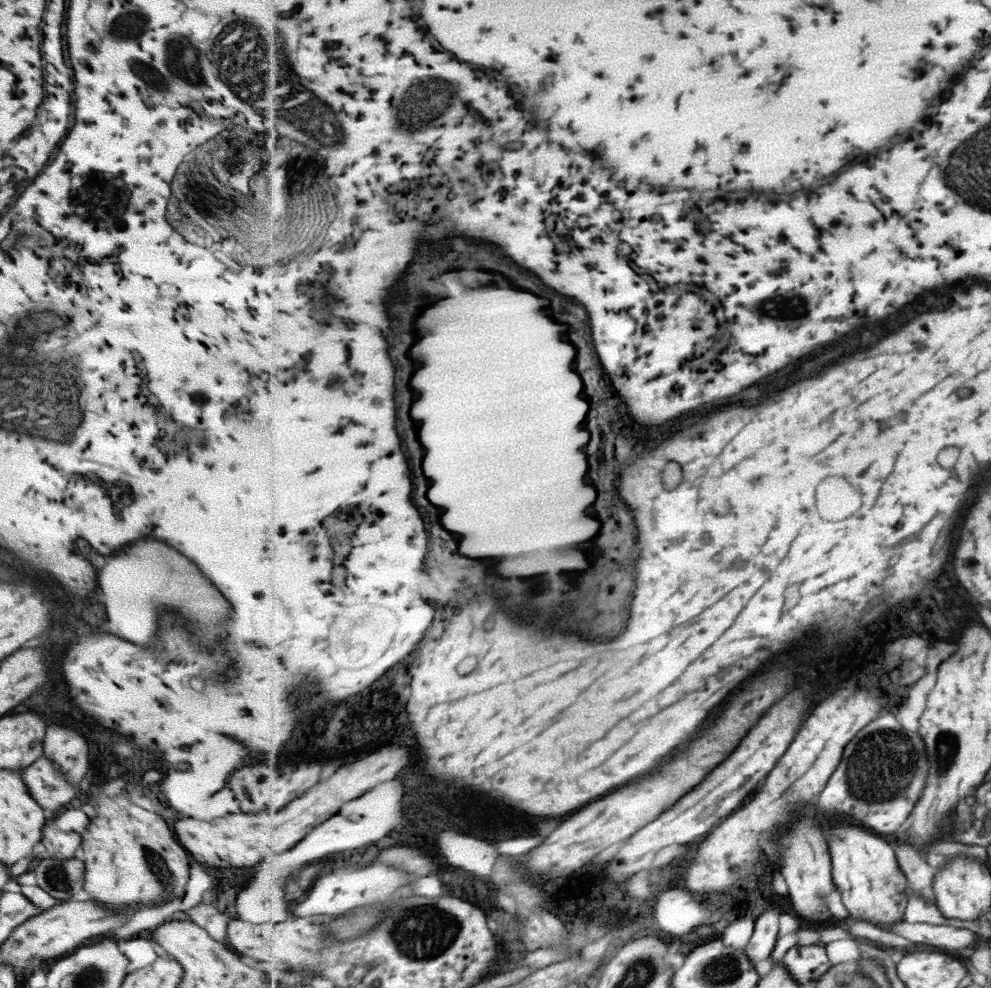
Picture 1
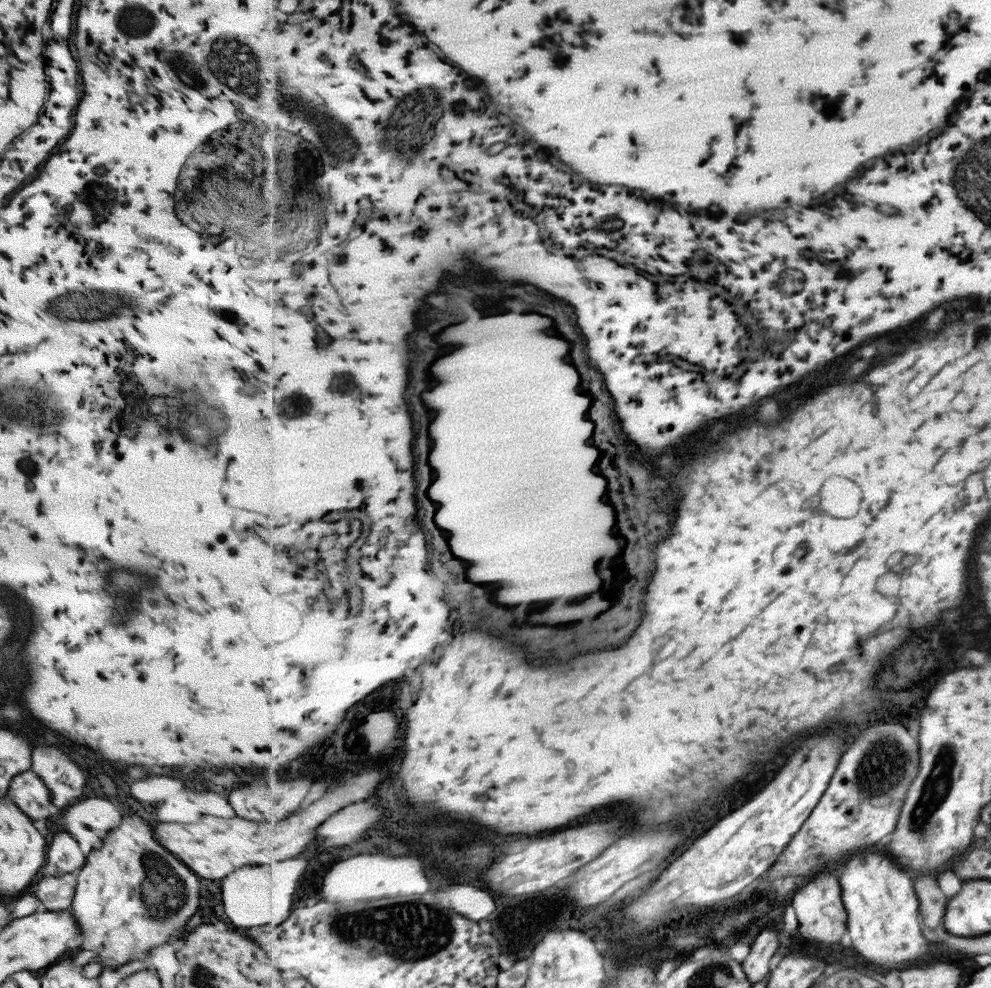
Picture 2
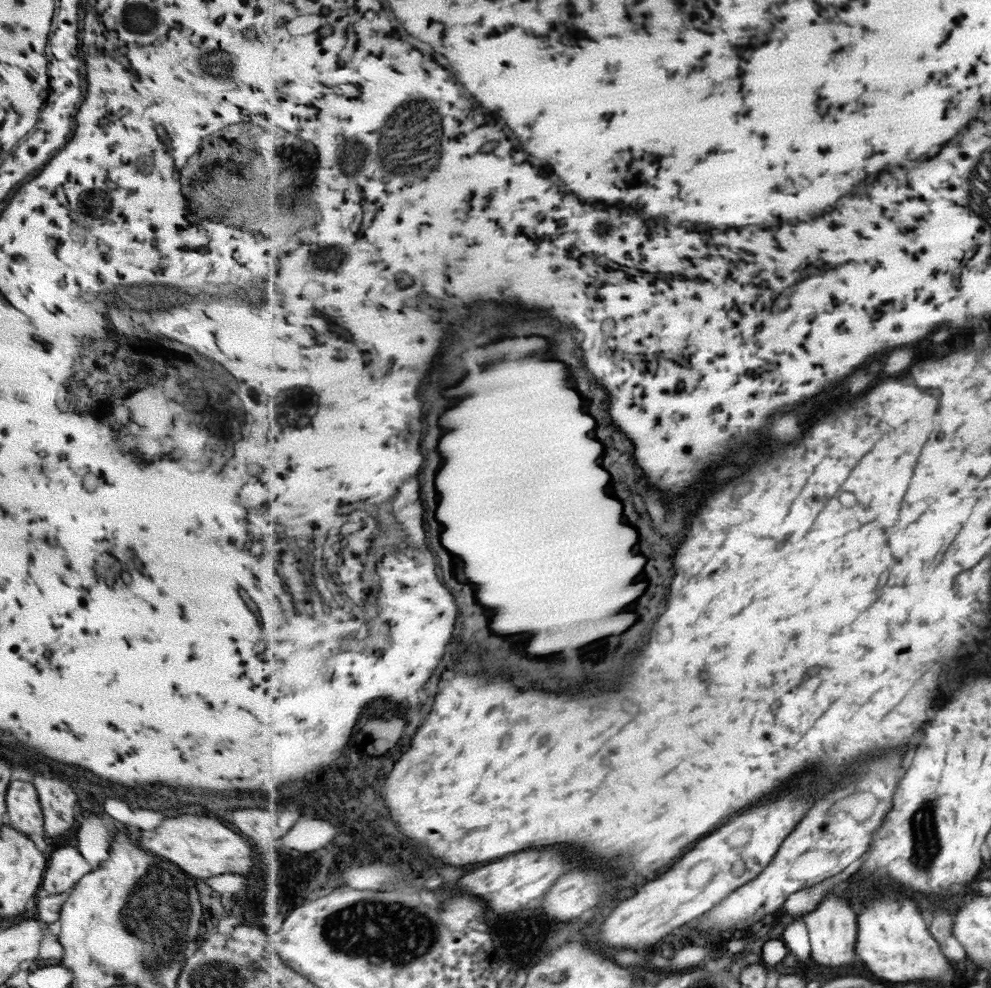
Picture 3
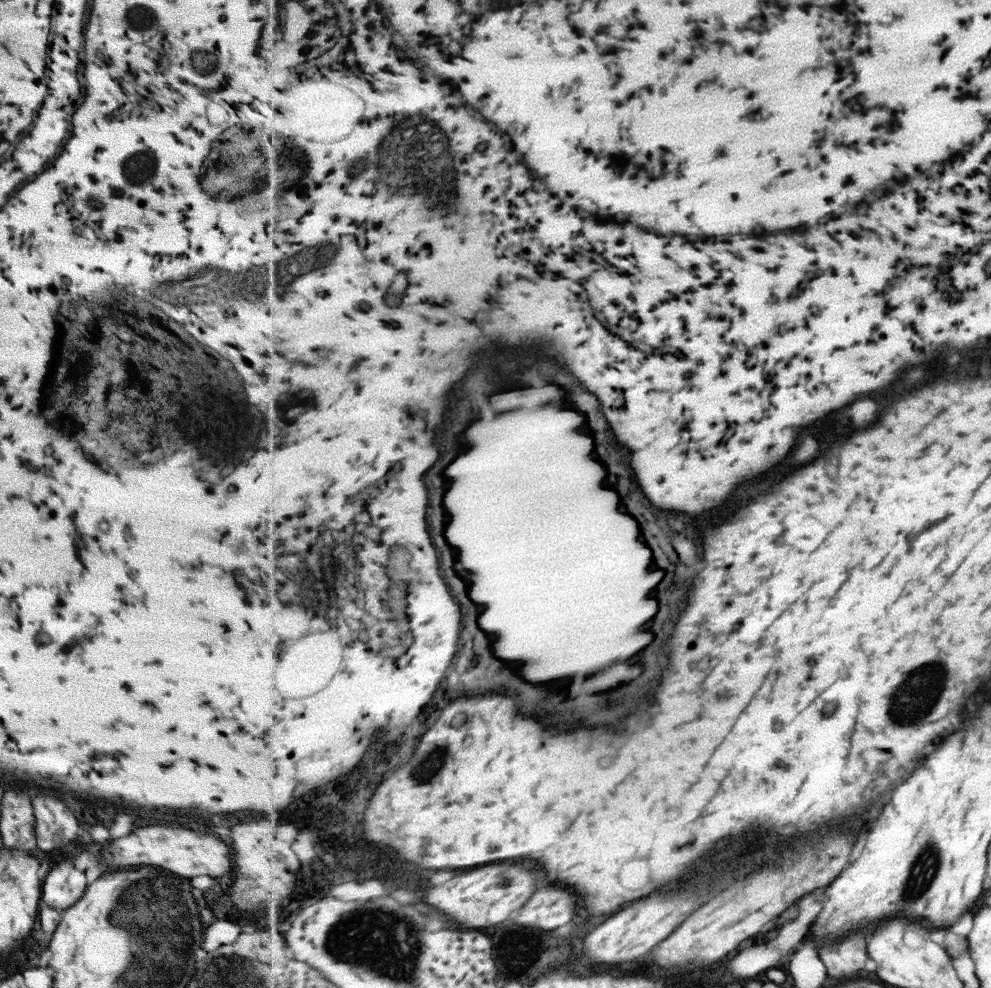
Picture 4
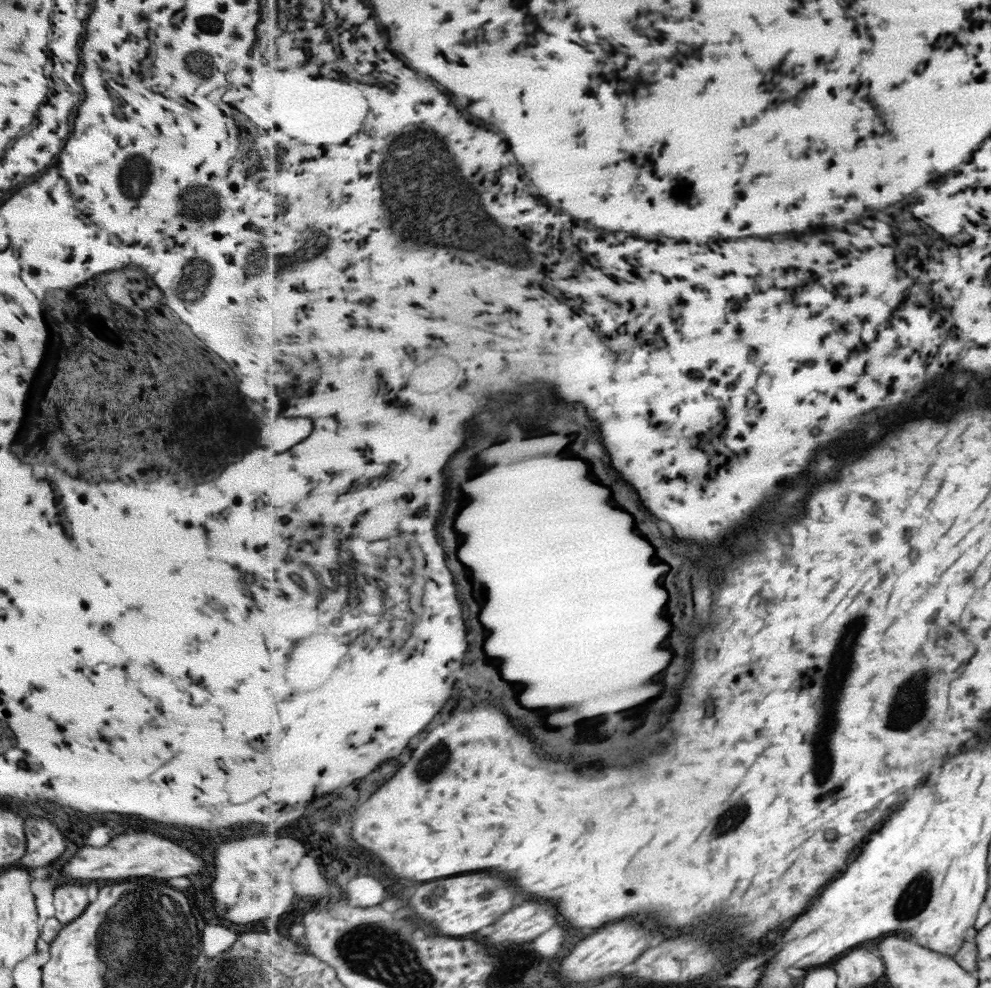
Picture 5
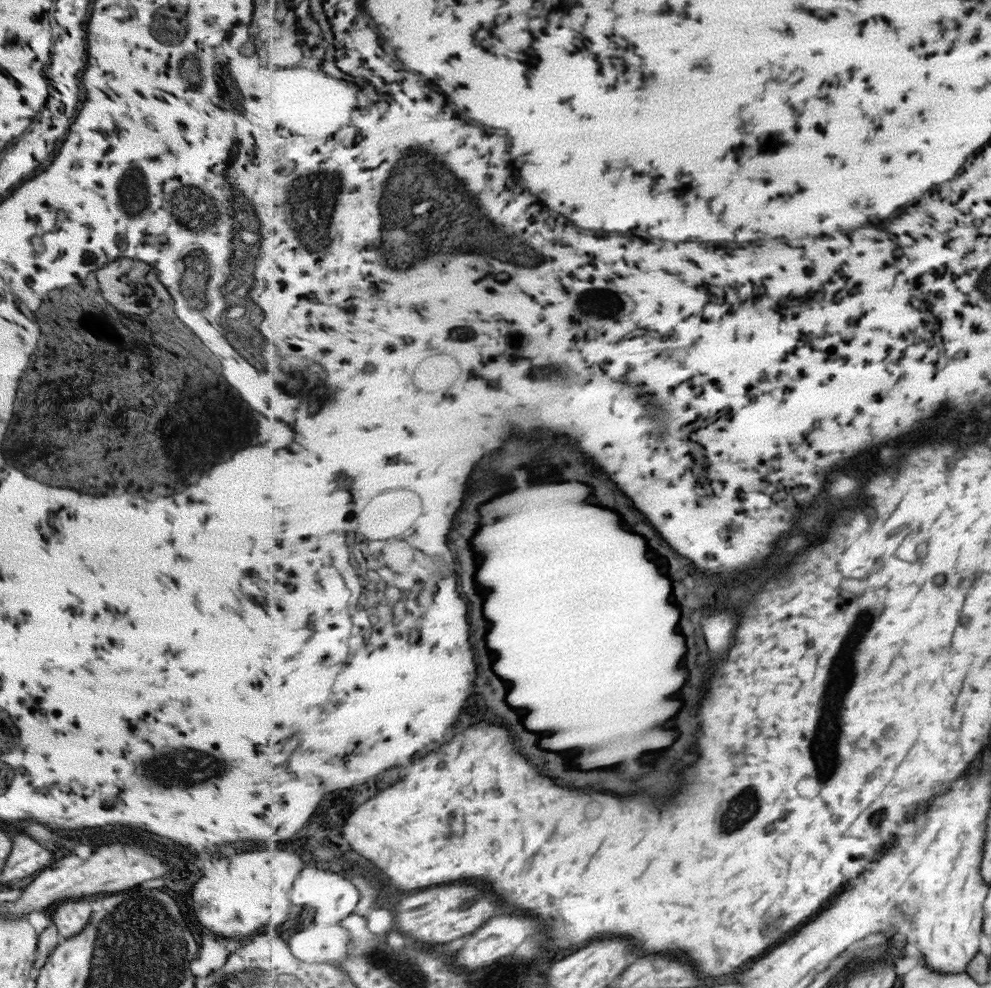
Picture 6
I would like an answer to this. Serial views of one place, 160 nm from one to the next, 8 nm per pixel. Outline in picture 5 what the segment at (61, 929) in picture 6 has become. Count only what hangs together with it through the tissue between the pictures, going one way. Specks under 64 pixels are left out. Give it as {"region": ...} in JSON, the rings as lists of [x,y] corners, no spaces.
{"region":[[[71,881],[56,883],[52,892],[54,917],[61,926],[73,922],[87,906],[88,898],[84,884]]]}

